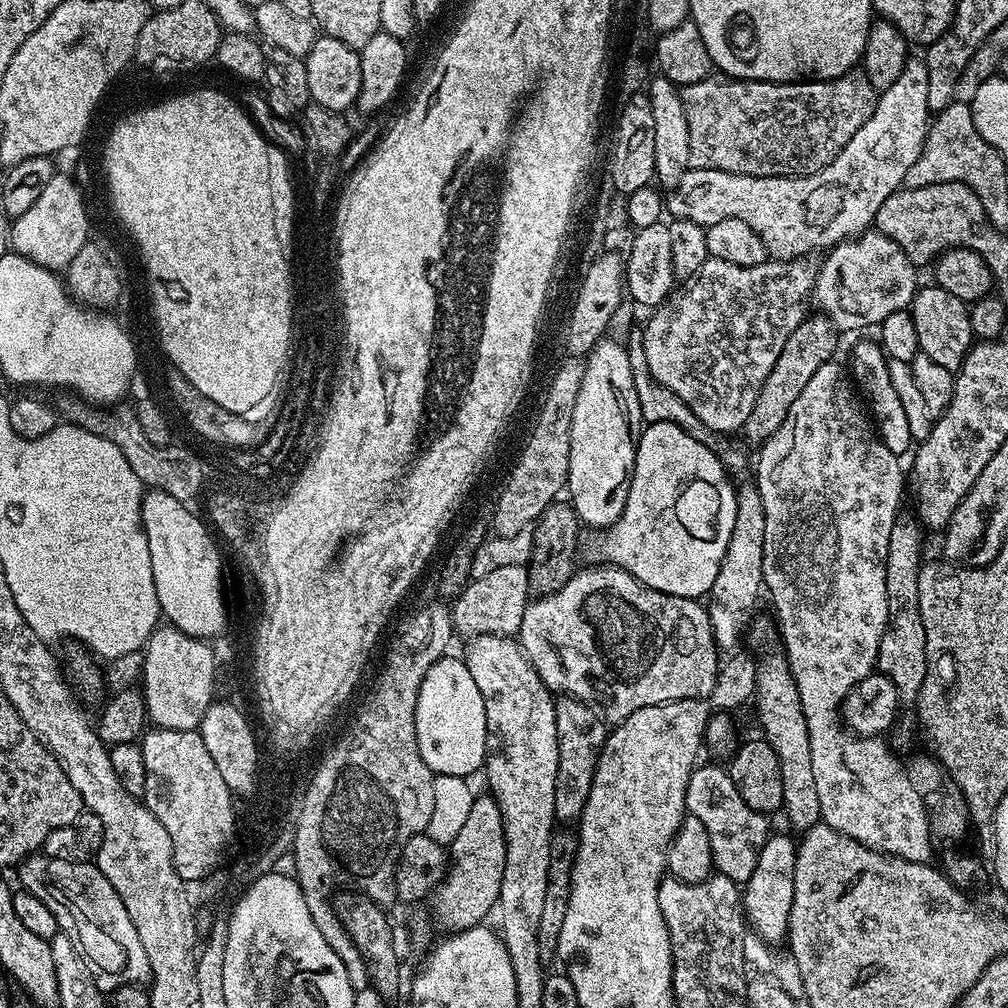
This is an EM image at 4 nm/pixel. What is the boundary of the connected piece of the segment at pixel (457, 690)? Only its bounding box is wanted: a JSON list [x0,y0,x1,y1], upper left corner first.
[416,659,488,778]

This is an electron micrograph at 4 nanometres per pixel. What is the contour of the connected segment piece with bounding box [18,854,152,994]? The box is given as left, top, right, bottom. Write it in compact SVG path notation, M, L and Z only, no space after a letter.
M33 854L20 861L18 871L20 871L19 887L46 902L50 914L54 914L57 929L70 938L77 954L84 961L89 976L99 986L101 993L112 994L123 985L139 985L151 977L150 960L146 958L146 950L142 950L138 930L134 922L130 922L130 914L126 914L122 898L118 898L114 886L110 886L110 882L100 873L95 863L84 860L59 860L53 856Z

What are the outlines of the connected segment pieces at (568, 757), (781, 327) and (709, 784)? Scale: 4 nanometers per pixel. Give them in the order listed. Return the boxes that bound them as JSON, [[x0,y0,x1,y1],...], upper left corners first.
[[555,697,607,823],[696,258,817,376],[684,764,770,886]]

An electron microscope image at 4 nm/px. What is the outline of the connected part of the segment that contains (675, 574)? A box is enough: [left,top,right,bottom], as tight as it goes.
[600,422,737,598]

